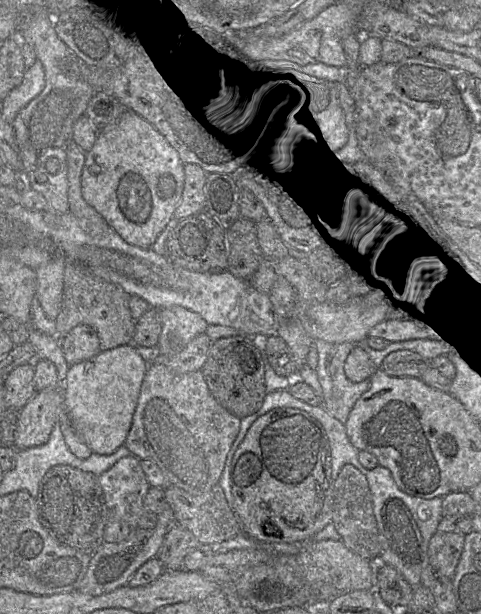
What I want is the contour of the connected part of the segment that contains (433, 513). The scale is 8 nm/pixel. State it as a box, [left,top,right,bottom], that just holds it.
[395,492,443,541]

